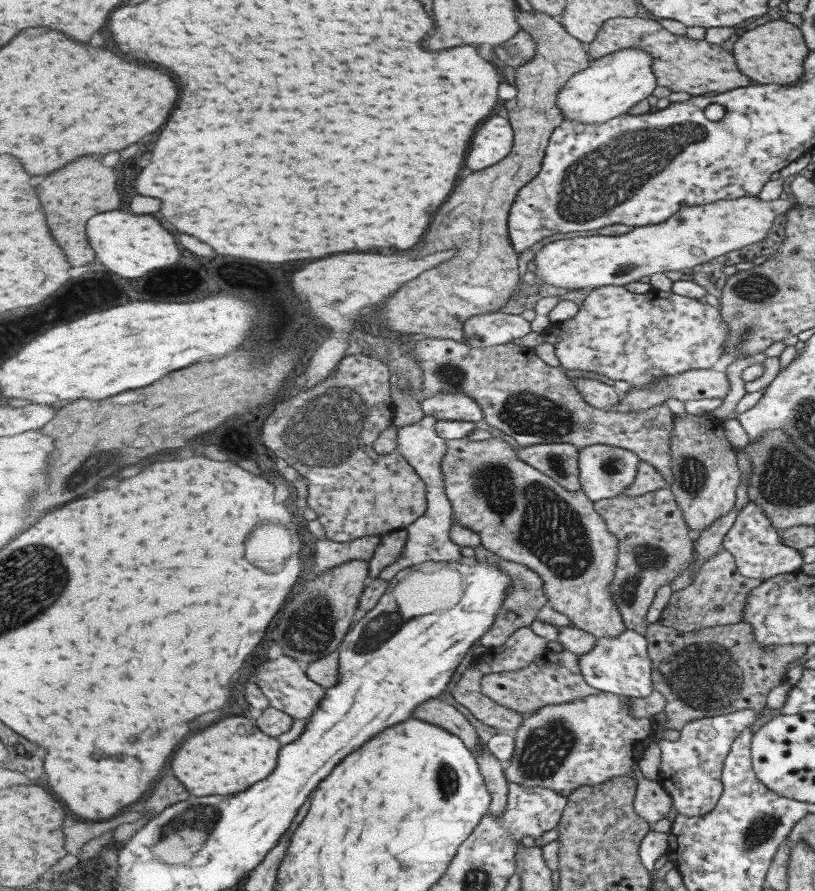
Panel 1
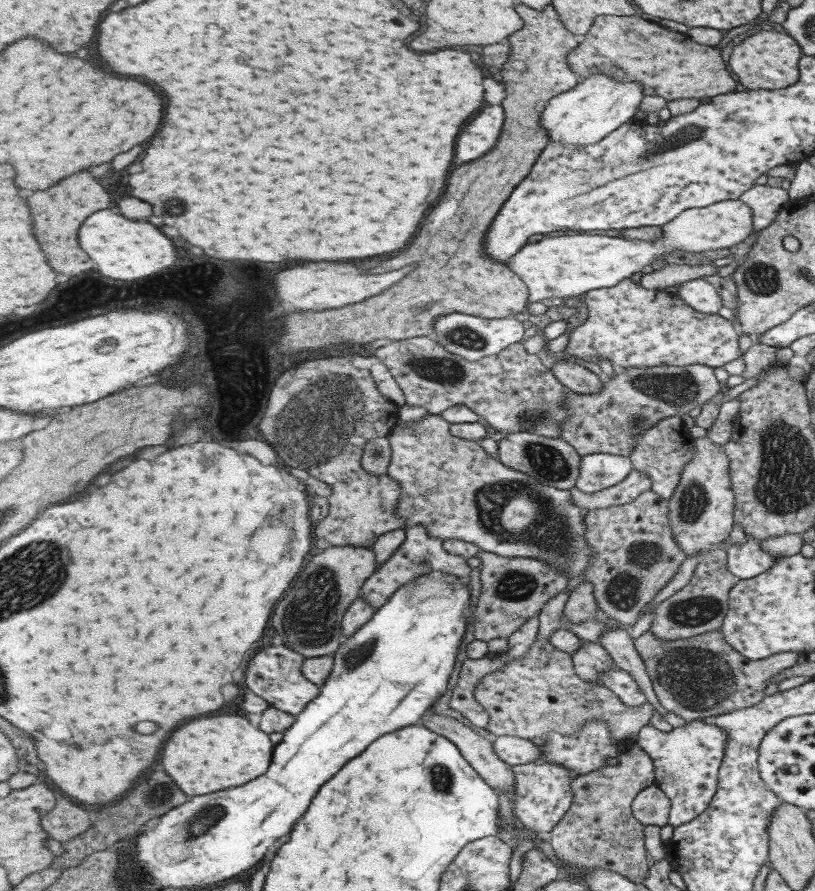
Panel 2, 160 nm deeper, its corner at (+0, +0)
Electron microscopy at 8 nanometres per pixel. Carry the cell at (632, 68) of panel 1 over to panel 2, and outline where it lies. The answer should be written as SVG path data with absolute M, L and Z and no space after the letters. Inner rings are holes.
M592 74L573 88L551 99L542 114L540 126L550 135L552 142L592 146L630 122L645 98L645 88L640 82L622 82L609 74Z

